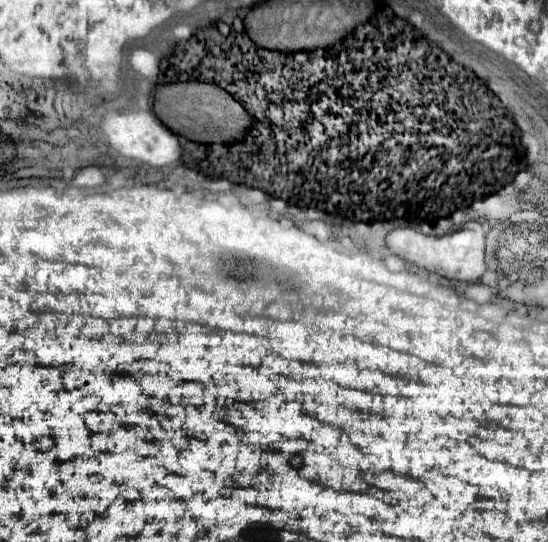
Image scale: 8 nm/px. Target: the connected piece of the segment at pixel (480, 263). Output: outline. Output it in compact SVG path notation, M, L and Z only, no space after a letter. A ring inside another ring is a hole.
M478 222L464 224L462 230L446 236L424 236L410 228L398 228L392 230L386 238L386 244L392 252L402 256L404 260L426 268L430 272L436 272L450 280L462 280L462 282L478 282L482 274L488 270L486 264L486 228Z

